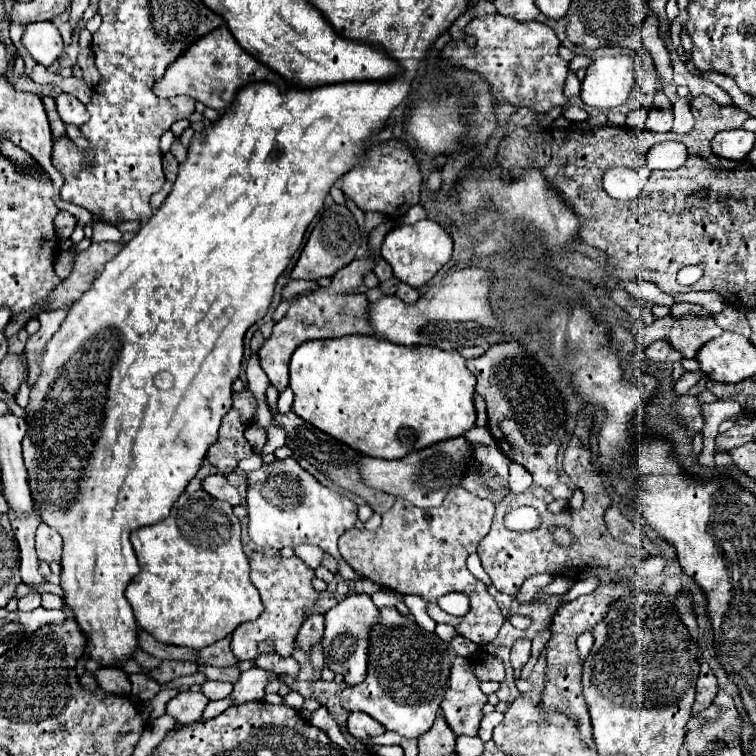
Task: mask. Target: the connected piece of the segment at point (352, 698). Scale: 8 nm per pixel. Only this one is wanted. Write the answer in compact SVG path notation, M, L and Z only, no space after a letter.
M380 607L378 623L370 631L368 675L362 683L348 687L340 693L340 705L350 713L362 709L366 715L382 723L388 731L396 731L404 737L418 739L432 727L436 719L436 713L444 699L444 691L448 689L450 667L452 667L452 651L436 633L426 633L422 627L418 627L414 615L404 617L398 613L396 607Z

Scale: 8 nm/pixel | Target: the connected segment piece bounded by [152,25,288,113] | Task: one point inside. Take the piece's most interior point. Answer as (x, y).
(212, 70)

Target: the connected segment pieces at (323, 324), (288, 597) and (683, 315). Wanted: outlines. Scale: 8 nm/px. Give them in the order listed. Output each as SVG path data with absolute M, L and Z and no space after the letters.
M334 285L322 287L316 293L302 293L290 301L290 309L282 321L278 321L272 329L270 339L260 347L260 365L268 375L270 383L282 391L288 387L288 363L298 345L310 339L330 339L330 337L344 337L352 333L370 335L372 327L364 323L364 309L368 309L368 299L364 293L346 293L338 291Z
M258 551L252 553L250 581L262 595L264 613L256 621L244 623L232 633L232 653L240 661L256 659L260 655L258 653L260 643L270 643L274 647L274 651L282 657L292 655L296 633L298 633L300 625L304 623L304 617L308 617L312 613L312 607L320 599L320 593L312 587L312 577L314 577L314 571L298 557L284 559L280 555L264 555Z
M674 303L670 317L674 319L674 325L664 341L668 341L686 359L696 357L698 349L720 333L716 323L702 321L702 307L694 303Z

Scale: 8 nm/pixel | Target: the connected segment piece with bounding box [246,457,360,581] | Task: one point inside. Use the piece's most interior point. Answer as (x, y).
(286, 505)

